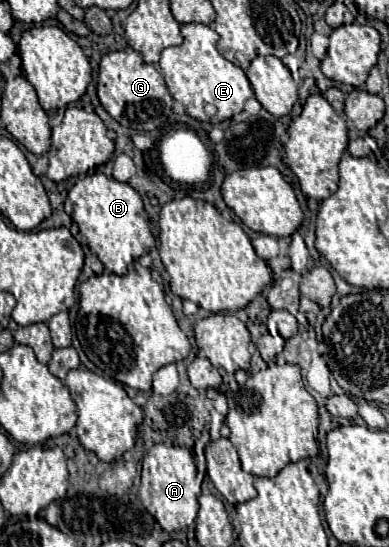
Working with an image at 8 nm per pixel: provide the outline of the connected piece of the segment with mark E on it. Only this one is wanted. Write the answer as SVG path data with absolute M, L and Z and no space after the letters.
M188 23L182 25L182 37L184 43L178 47L164 49L158 63L170 95L186 107L186 113L190 117L198 121L220 123L224 119L238 115L244 109L246 99L250 99L254 91L246 73L218 53L218 33L208 25Z

